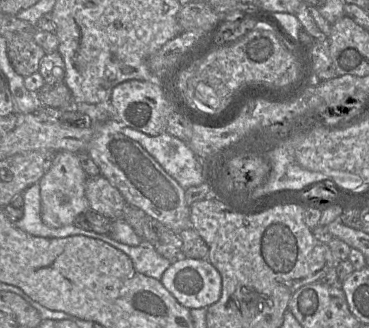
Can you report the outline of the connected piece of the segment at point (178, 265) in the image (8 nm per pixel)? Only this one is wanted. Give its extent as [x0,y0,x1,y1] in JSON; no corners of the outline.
[160,256,221,309]

